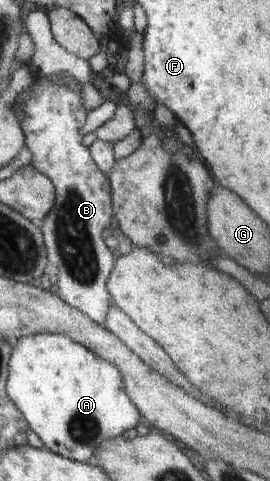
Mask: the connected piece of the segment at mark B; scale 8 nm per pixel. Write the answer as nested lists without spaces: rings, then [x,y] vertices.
[[[44,78],[34,81],[31,92],[25,96],[19,106],[23,114],[23,120],[20,123],[26,140],[26,148],[32,154],[31,164],[35,170],[49,177],[56,190],[55,204],[44,218],[41,230],[48,262],[53,264],[57,270],[59,292],[61,292],[64,303],[81,311],[94,323],[103,326],[102,322],[106,318],[111,302],[111,295],[106,284],[116,261],[111,249],[105,245],[101,234],[105,228],[110,228],[114,212],[109,176],[95,164],[90,150],[83,145],[83,136],[79,133],[88,113],[83,106],[82,92],[68,87],[65,83],[54,83]]]

